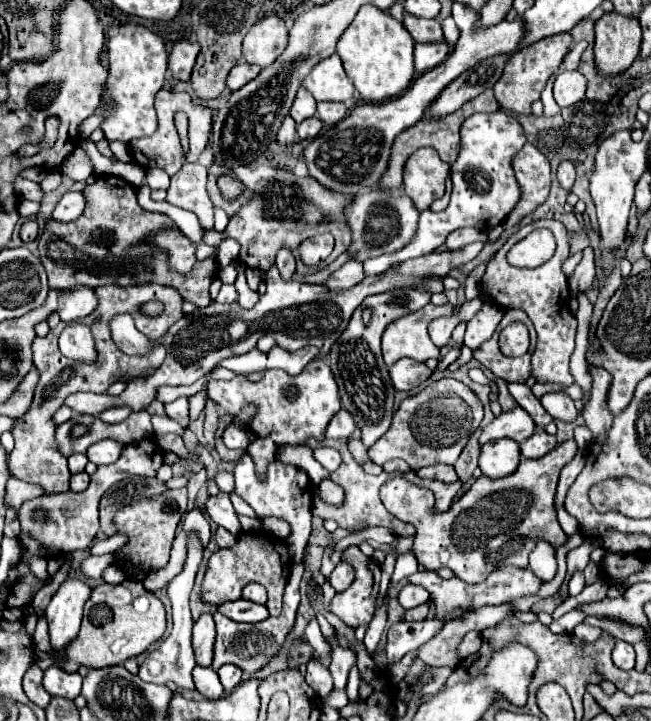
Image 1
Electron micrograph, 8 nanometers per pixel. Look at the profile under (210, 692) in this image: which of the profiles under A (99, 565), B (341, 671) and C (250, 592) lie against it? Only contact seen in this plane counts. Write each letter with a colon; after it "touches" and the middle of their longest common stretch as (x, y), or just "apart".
A: apart
B: apart
C: apart

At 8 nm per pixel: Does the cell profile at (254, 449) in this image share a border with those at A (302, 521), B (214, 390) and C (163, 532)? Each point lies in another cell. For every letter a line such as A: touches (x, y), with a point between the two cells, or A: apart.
A: touches (255, 466)
B: touches (270, 438)
C: apart

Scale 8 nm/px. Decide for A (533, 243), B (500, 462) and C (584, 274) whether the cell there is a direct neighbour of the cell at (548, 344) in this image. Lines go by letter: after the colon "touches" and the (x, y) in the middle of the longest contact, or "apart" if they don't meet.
A: touches (539, 264)
B: apart
C: touches (569, 287)

